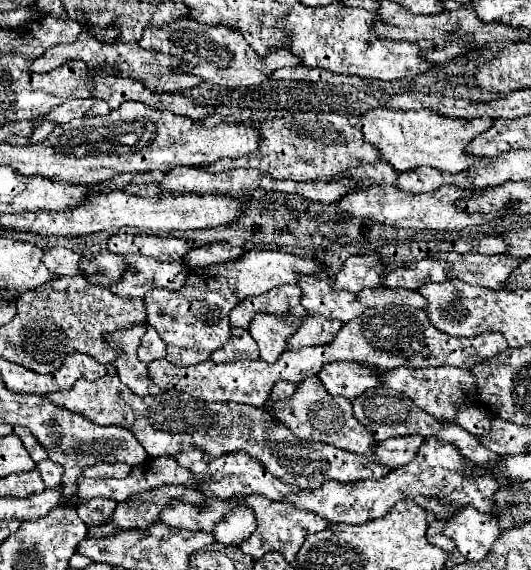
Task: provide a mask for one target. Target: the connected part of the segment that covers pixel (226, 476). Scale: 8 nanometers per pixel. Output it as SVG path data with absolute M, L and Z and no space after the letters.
M181 446L179 456L175 456L179 466L187 468L195 480L199 482L199 490L203 490L209 498L231 498L233 494L261 494L273 502L283 502L289 494L297 494L299 488L291 484L283 484L273 474L267 474L265 466L261 462L255 462L255 458L247 458L247 454L225 454L219 458L213 458L211 454L205 454L197 446Z

